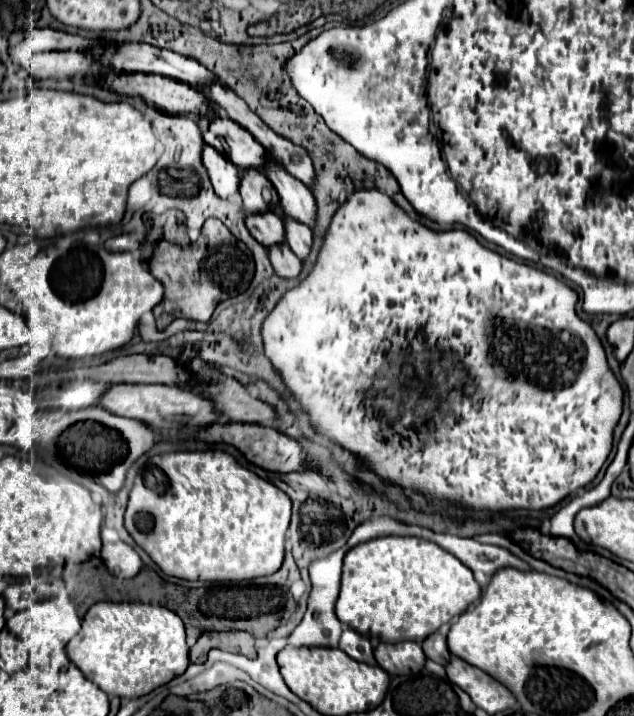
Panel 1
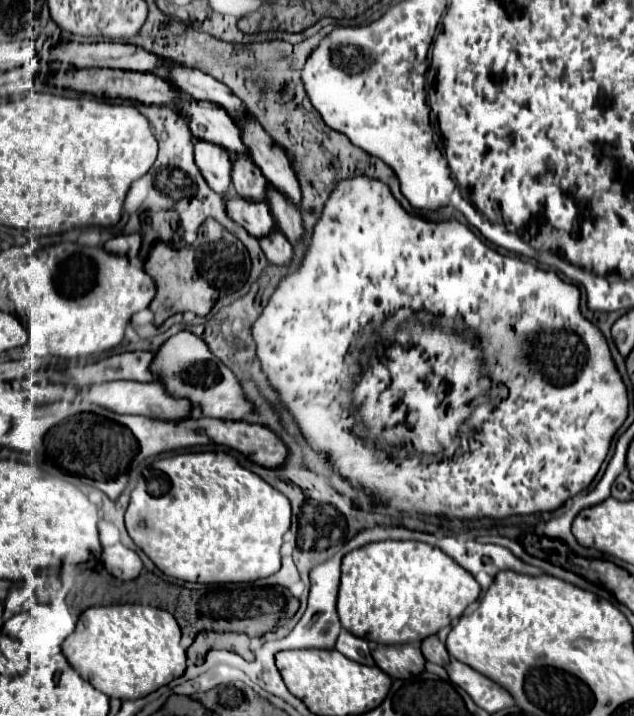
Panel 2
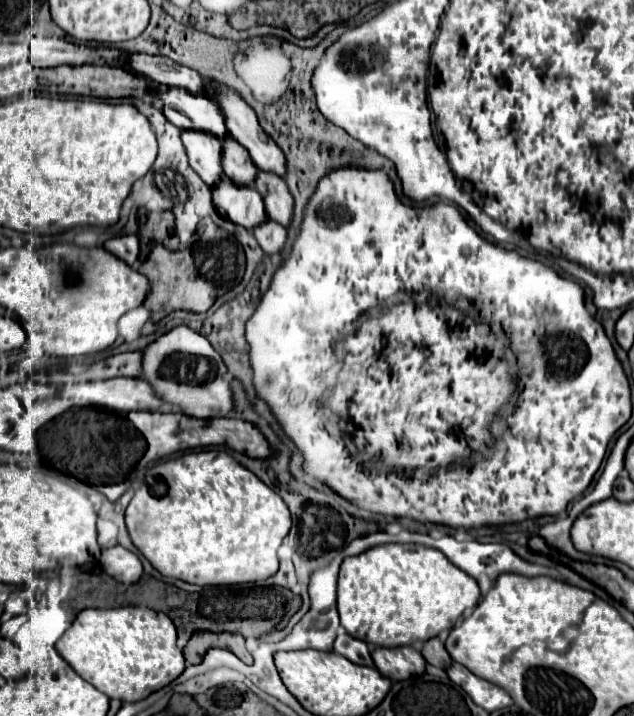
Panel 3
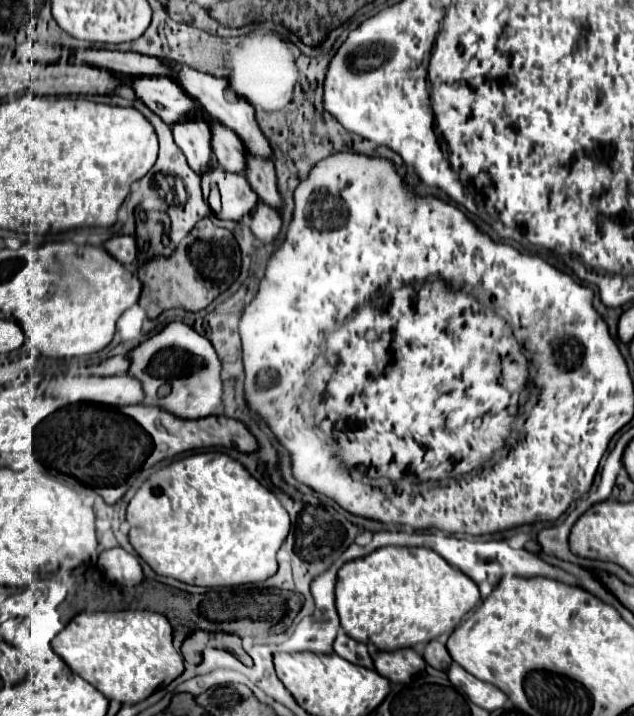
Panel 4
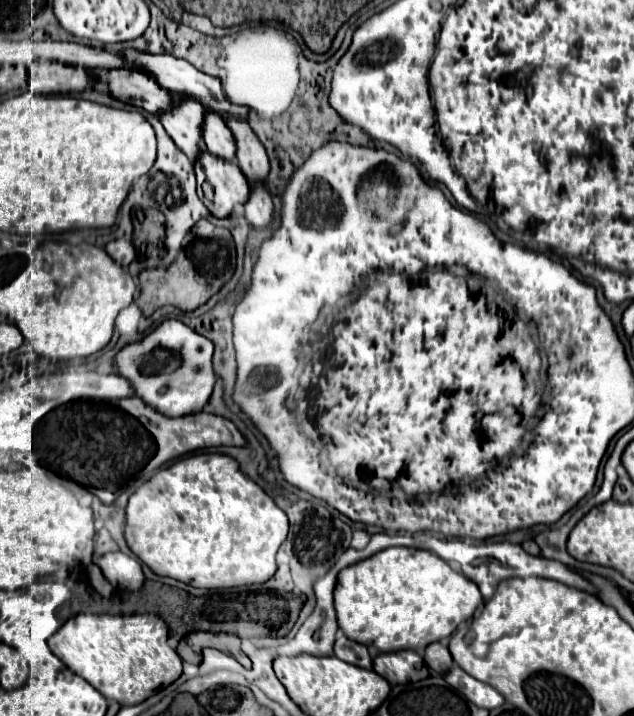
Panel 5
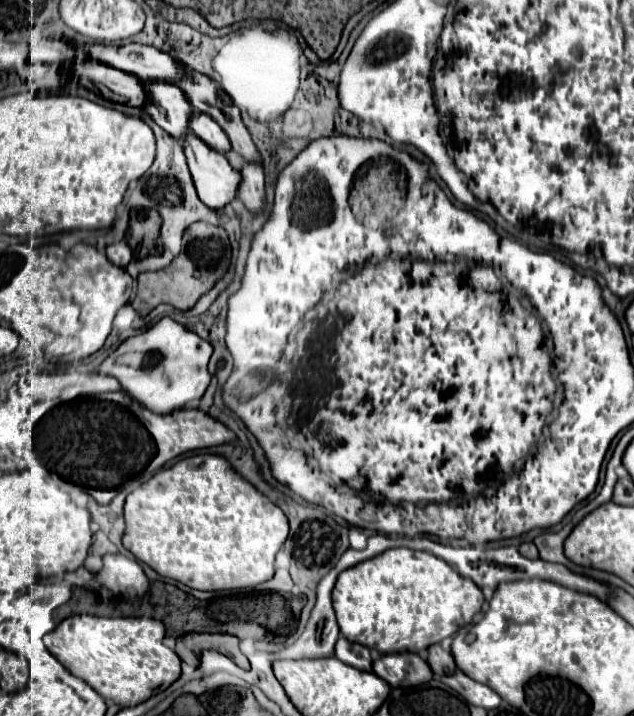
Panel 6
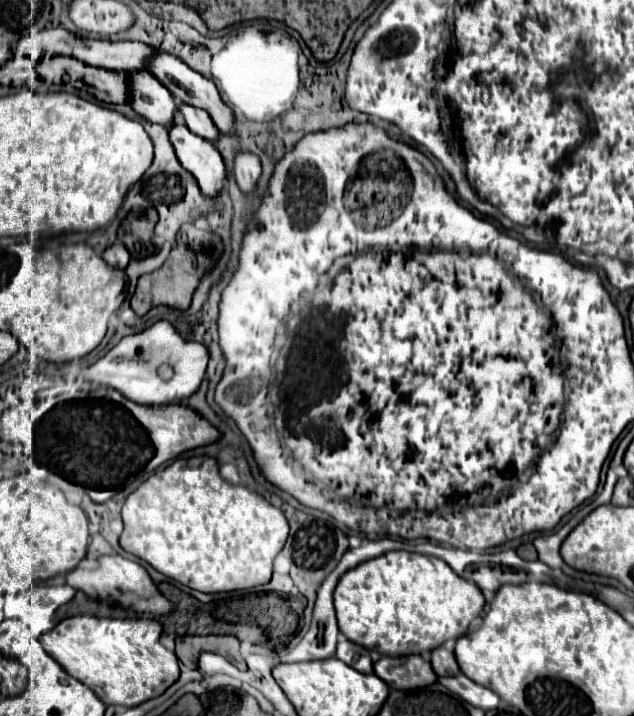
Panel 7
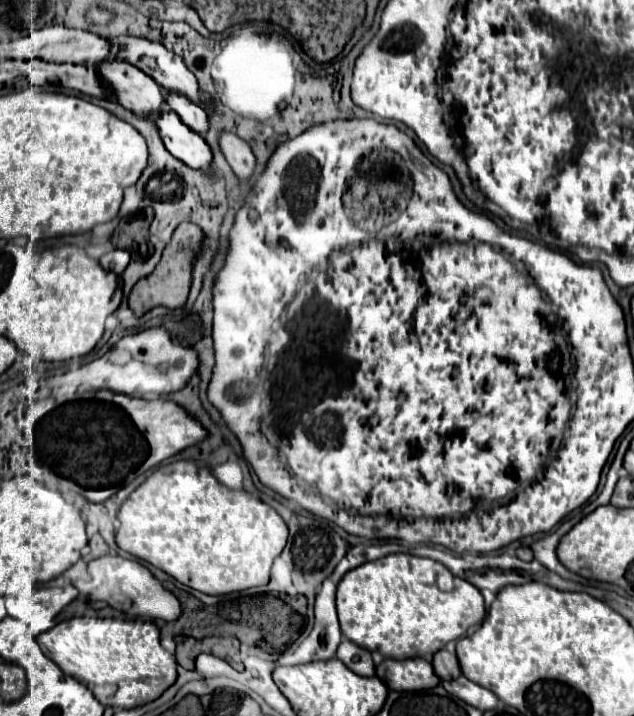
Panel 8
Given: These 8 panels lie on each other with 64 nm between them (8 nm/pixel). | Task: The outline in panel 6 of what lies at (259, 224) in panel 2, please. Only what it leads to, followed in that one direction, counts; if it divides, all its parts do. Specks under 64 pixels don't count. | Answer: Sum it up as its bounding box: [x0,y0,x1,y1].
[182,134,240,210]

